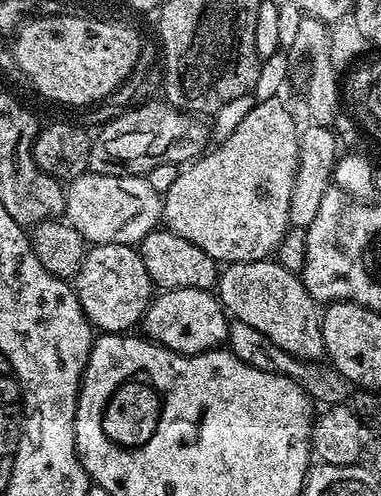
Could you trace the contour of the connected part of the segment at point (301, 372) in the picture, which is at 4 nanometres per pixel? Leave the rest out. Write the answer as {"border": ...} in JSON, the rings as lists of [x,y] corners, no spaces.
{"border":[[[236,320],[229,323],[229,337],[227,348],[239,360],[259,368],[263,372],[272,374],[285,374],[293,382],[297,382],[303,387],[305,393],[309,395],[314,403],[324,404],[326,407],[339,406],[348,403],[351,398],[351,383],[349,383],[332,364],[318,364],[315,362],[304,362],[302,358],[291,356],[279,348],[279,344],[272,342],[263,332],[251,328],[251,324],[243,324]]]}

